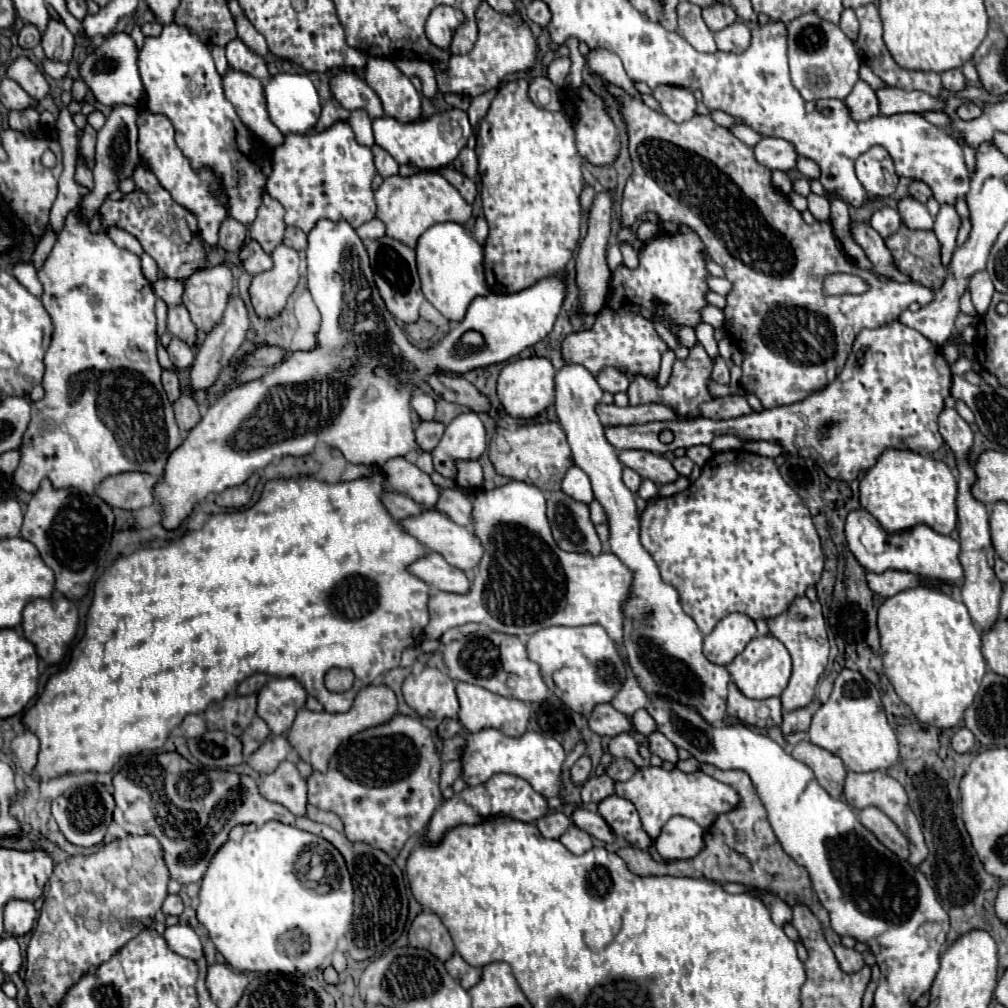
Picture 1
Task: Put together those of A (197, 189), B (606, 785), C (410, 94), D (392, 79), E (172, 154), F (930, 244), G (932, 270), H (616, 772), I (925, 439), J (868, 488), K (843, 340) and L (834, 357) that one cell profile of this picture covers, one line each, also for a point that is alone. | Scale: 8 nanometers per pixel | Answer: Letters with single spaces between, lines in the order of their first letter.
A E
B
C D
F G
H
I
J
K L

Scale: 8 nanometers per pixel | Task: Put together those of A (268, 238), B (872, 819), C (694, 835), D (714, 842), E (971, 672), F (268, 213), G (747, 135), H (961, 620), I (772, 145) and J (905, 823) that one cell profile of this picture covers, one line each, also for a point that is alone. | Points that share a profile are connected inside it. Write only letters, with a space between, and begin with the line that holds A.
A F
B
C
D
E H
G
I
J

